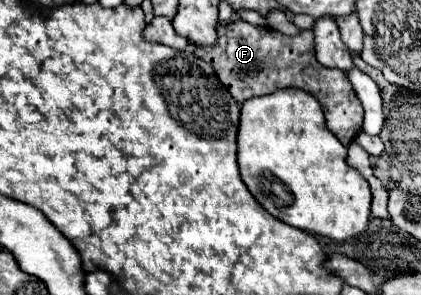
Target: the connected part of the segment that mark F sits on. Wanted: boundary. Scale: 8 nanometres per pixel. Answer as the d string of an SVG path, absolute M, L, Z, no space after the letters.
M237 20L233 24L219 24L217 42L205 48L193 46L193 52L197 58L213 66L217 78L237 102L271 94L279 88L299 88L319 100L327 118L327 128L339 142L343 142L343 146L349 146L349 142L353 142L361 132L363 106L355 96L345 72L325 68L317 62L311 30L301 30L297 36L285 36L273 28L261 28Z

